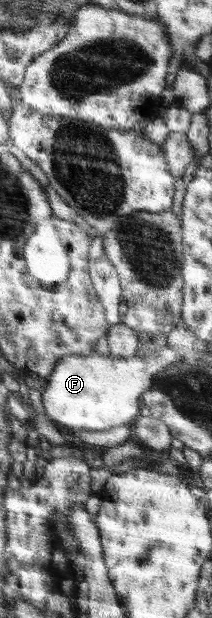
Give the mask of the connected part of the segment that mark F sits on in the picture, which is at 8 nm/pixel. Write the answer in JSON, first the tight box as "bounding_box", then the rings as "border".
{"bounding_box":[42,344,185,430],"border":[[[172,344],[154,350],[148,356],[138,353],[131,357],[89,354],[64,357],[57,362],[42,393],[46,416],[57,426],[72,430],[108,430],[122,424],[132,424],[140,408],[140,396],[153,388],[157,374],[176,362],[185,361]]]}

